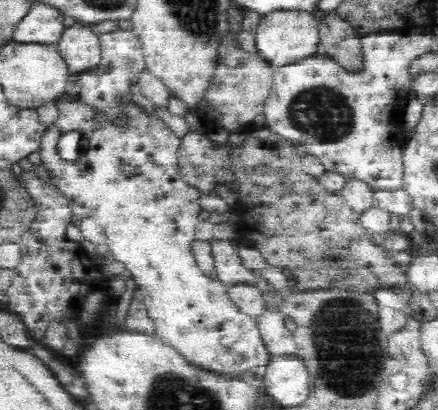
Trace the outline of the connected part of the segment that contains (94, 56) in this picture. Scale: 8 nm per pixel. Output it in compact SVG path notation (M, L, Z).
M82 23L65 29L59 43L59 52L72 75L90 70L94 72L98 70L102 61L99 34L92 32Z

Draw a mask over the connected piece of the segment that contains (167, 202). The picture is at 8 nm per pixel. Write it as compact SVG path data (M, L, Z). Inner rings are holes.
M70 92L62 94L54 103L58 107L59 115L56 122L52 126L47 127L42 133L39 146L40 160L42 161L41 166L48 172L50 182L66 197L67 203L71 208L71 222L74 223L76 228L81 230L82 236L88 242L92 242L92 244L106 244L108 251L112 252L115 256L115 260L118 260L120 264L124 264L124 268L126 268L125 273L133 276L132 280L137 284L136 289L141 292L148 318L153 320L155 333L161 336L166 343L180 351L184 357L189 359L189 362L202 365L206 369L218 371L218 373L237 376L240 372L245 372L253 366L267 365L270 362L271 354L268 347L266 347L264 339L262 339L262 331L258 326L258 320L249 317L238 309L230 299L229 287L220 284L218 280L206 276L204 271L199 269L198 263L194 258L192 244L197 240L194 231L197 229L197 224L201 221L200 216L203 214L199 201L202 192L200 192L197 186L186 181L185 174L182 173L182 166L178 155L182 139L161 118L156 118L154 113L150 114L146 108L142 108L140 104L133 102L131 98L125 98L123 94L118 94L115 98L113 108L117 108L117 113L114 113L113 117L110 117L105 107L98 109L98 106L94 105L94 103L79 99ZM72 130L79 131L83 137L86 136L89 142L89 150L84 156L78 158L78 160L68 162L60 158L56 143L63 133Z

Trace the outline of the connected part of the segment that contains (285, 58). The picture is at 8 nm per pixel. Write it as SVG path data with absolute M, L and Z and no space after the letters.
M274 11L262 15L255 34L257 51L268 60L274 68L300 62L308 56L321 51L319 46L320 22L312 13L302 11Z

